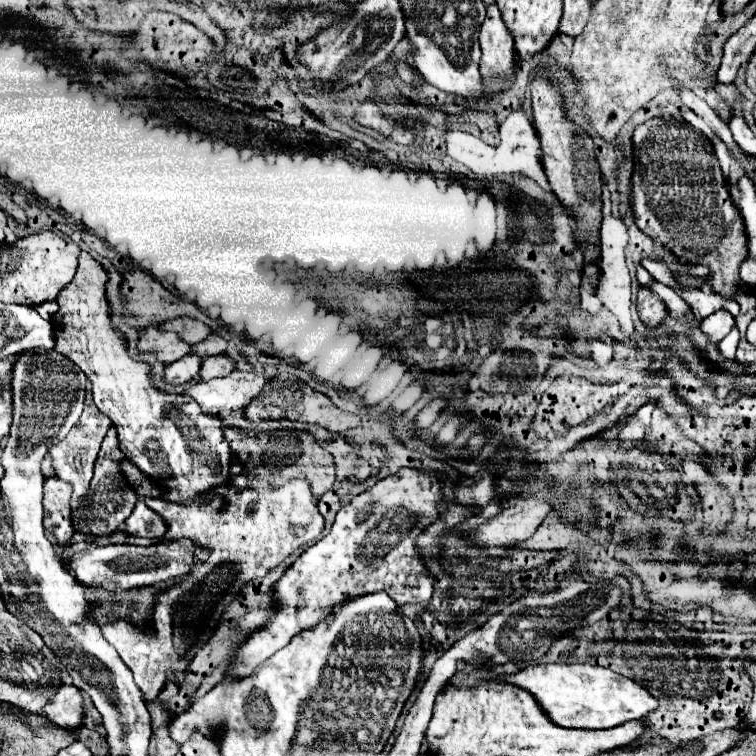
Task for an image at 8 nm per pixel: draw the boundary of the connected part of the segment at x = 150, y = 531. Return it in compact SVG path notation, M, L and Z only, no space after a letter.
M137 502L133 514L125 520L121 528L133 536L145 536L145 538L163 536L167 532L165 520L143 502Z

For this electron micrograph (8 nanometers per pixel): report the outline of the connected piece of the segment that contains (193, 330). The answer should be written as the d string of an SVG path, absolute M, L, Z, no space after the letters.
M179 316L179 318L167 320L167 322L163 322L163 328L177 332L189 344L197 344L211 334L211 328L205 322L191 318L191 316Z

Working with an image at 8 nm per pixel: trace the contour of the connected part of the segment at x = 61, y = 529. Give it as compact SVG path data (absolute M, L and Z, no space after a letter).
M57 476L50 477L45 479L43 488L45 532L51 534L60 543L66 542L72 538L73 532L75 532L73 522L71 522L71 506L69 506L69 498L71 498L69 482L65 482Z

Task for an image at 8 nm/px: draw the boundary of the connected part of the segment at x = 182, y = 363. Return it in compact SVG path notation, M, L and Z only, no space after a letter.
M189 352L183 358L179 358L177 362L167 366L165 378L169 382L175 382L175 384L187 382L187 380L191 380L191 378L195 378L199 374L201 364L203 364L203 358L199 354L195 354L195 352Z

